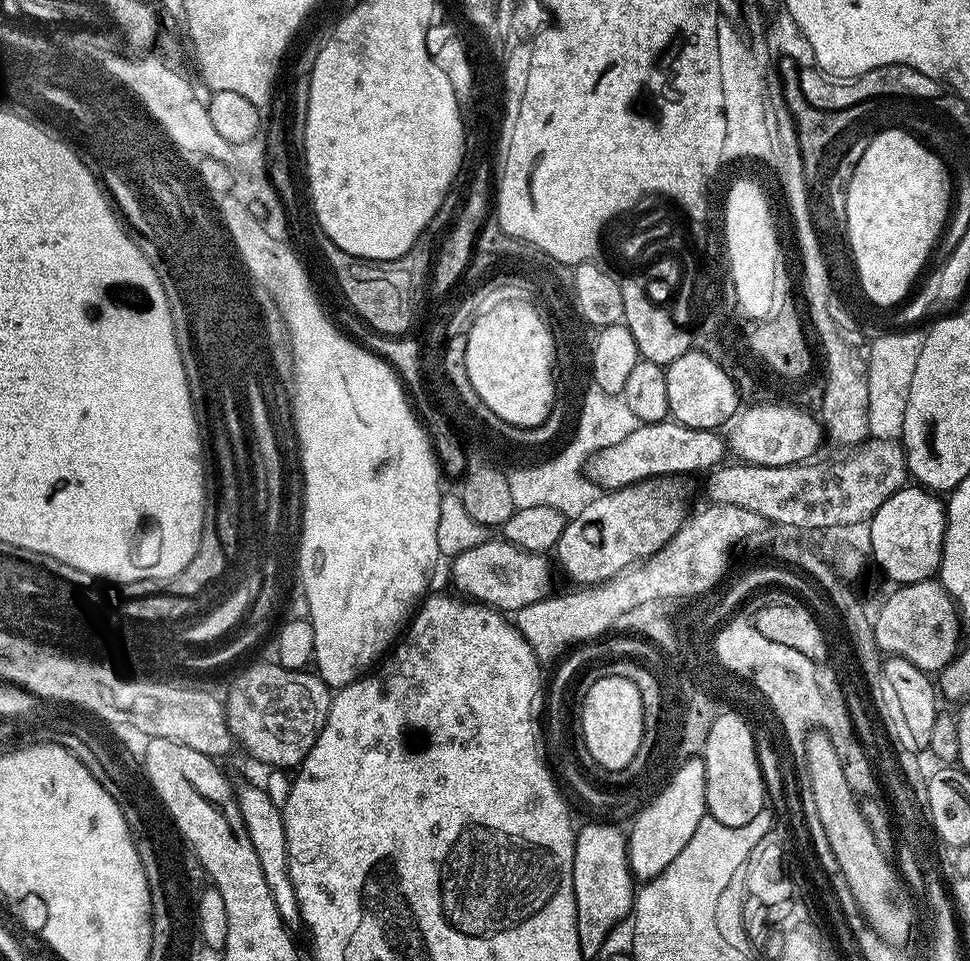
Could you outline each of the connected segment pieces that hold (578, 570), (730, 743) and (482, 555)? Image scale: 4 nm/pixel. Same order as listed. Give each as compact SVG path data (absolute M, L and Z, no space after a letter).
M654 476L650 480L639 480L636 484L631 484L625 488L613 488L596 497L594 502L591 502L586 510L583 510L583 512L577 516L571 517L571 519L565 523L564 529L562 530L562 538L558 538L554 549L554 560L556 556L557 561L555 560L555 563L558 565L558 568L558 563L560 563L561 570L573 580L573 585L595 586L604 583L606 580L616 579L616 577L621 575L625 570L641 563L641 561L644 561L649 556L654 555L656 551L662 551L678 534L678 530L690 515L690 507L688 508L688 492L684 489L684 483L685 481L683 479L674 476Z
M740 712L722 714L709 730L702 759L706 778L707 815L718 818L722 826L746 826L752 816L766 808L764 776L757 756L757 743Z
M489 538L474 550L451 557L452 584L461 597L486 604L505 614L515 614L522 606L543 600L553 591L552 568L549 557L538 552L527 552L503 538Z

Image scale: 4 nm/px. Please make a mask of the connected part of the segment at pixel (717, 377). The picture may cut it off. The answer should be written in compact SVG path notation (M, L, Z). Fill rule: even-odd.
M699 350L687 352L673 364L667 365L668 410L671 419L677 424L685 424L691 428L719 429L721 427L719 424L727 425L737 415L736 395L738 389L728 371L718 362L711 360L705 352Z

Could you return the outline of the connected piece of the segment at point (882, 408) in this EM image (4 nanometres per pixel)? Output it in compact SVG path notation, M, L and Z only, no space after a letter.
M918 328L900 330L878 337L866 354L866 384L868 386L868 417L870 432L875 439L893 439L902 434L905 420L906 401L909 398L910 383L917 366L918 354L925 344L927 333Z

